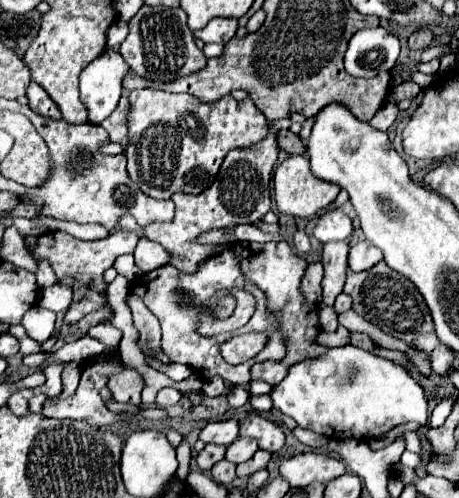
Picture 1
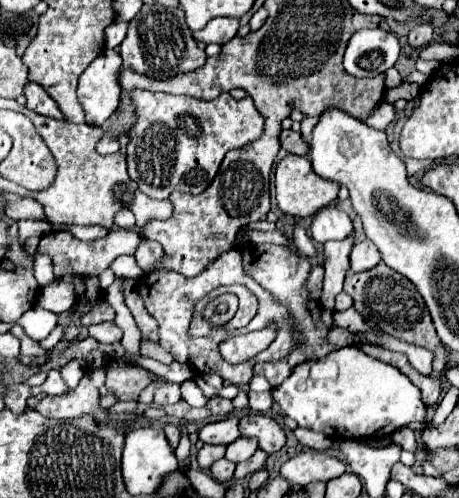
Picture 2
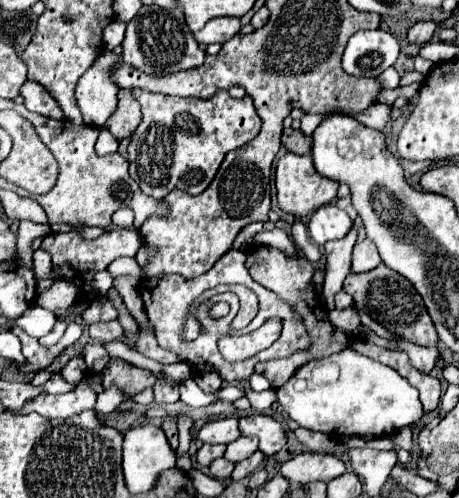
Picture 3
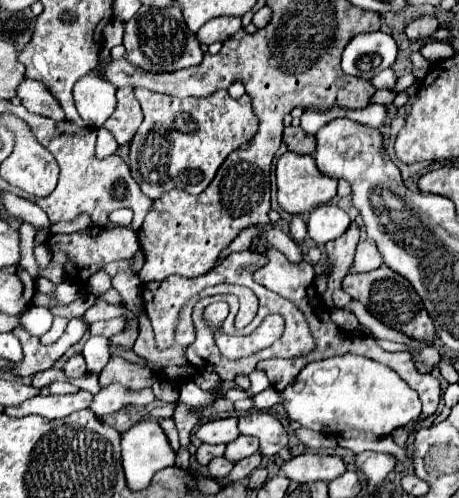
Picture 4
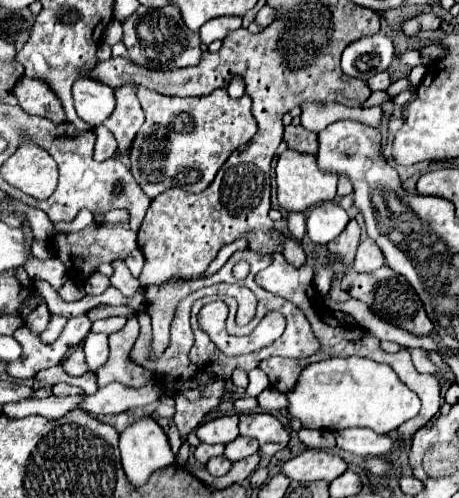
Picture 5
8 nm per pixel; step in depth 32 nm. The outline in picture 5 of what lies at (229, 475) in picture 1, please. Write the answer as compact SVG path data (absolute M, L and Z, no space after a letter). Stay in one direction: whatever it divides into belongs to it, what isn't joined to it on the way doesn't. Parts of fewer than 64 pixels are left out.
M220 456L220 458L212 458L212 460L206 464L206 468L208 468L208 472L210 472L212 476L224 476L224 474L228 474L228 470L232 468L232 462L230 462L228 458Z

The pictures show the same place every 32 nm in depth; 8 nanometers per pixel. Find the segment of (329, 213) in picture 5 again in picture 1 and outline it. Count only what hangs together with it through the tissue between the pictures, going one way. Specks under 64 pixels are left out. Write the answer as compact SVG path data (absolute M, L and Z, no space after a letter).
M336 208L324 212L324 216L320 216L320 220L314 228L314 236L322 244L336 242L336 240L346 240L350 234L352 234L350 218L342 210L336 210Z

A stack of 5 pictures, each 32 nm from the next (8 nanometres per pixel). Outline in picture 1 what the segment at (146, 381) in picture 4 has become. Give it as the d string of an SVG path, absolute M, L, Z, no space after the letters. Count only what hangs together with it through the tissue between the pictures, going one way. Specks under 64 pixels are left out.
M126 368L120 374L114 374L112 380L108 382L108 388L112 390L114 400L118 402L128 402L134 404L138 408L138 412L142 412L140 408L140 392L142 392L142 378L136 370Z

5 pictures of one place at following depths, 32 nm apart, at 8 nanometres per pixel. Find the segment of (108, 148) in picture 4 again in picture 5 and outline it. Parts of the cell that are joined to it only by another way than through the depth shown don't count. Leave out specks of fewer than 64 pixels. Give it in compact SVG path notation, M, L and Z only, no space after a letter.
M98 126L96 130L96 148L94 148L94 160L106 160L116 154L116 138L106 126Z

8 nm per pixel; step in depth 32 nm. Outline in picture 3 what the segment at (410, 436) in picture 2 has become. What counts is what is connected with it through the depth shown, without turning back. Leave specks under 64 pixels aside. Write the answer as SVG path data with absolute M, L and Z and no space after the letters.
M400 428L400 430L396 430L394 434L392 434L392 442L396 444L396 446L400 446L400 448L404 448L404 450L412 450L412 446L414 446L414 440L412 440L412 428Z

